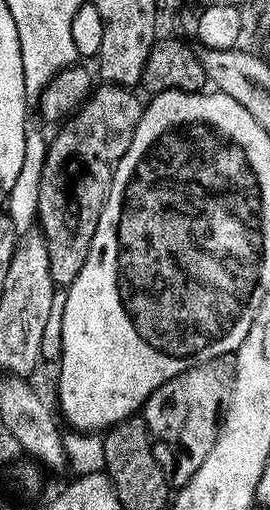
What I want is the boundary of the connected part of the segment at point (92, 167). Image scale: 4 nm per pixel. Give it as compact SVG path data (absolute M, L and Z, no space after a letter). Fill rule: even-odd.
M99 83L87 96L86 101L61 125L62 129L49 141L46 161L39 182L39 204L36 224L46 239L50 273L55 285L68 286L80 274L84 262L88 258L88 250L92 246L92 238L96 234L98 219L114 177L114 168L124 158L128 146L132 146L132 134L136 134L136 126L142 117L143 101L133 96L129 87L118 84Z

